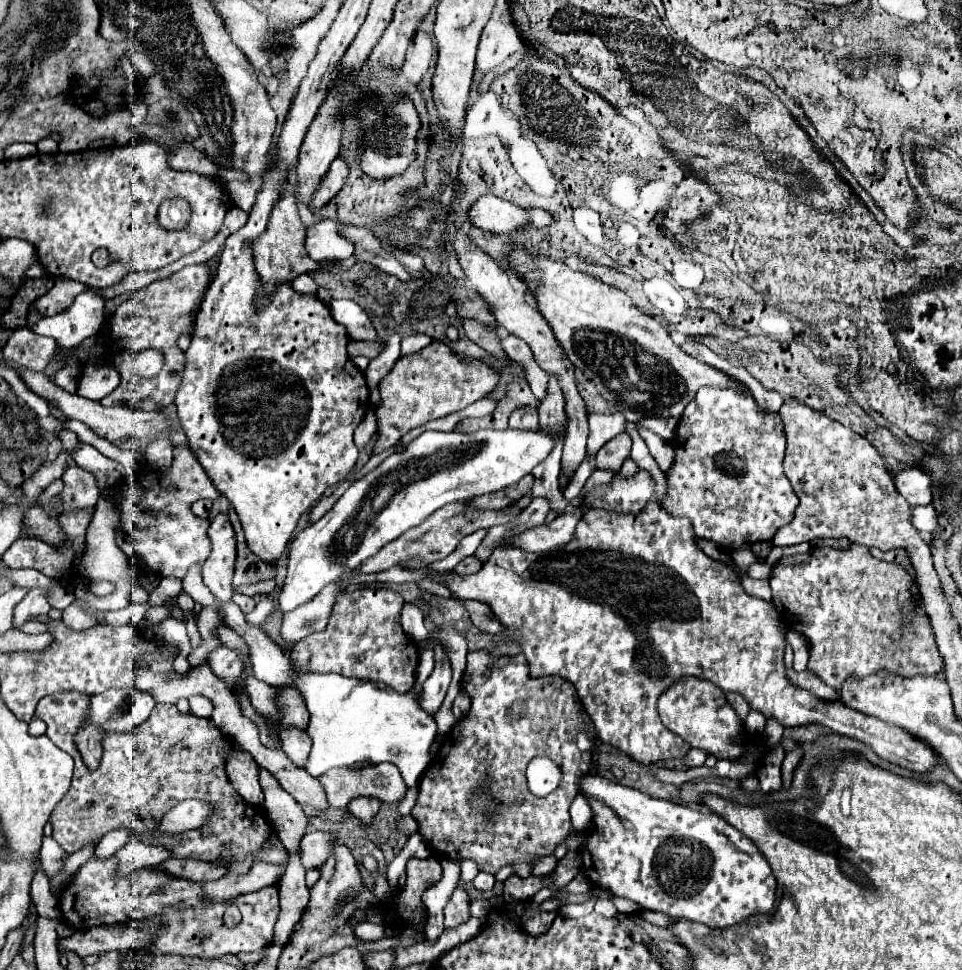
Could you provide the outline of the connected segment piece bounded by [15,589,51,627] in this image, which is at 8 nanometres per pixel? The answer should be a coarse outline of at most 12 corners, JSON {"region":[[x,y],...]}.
{"region":[[41,589],[15,607],[15,625],[19,627],[35,615],[47,615],[49,605]]}

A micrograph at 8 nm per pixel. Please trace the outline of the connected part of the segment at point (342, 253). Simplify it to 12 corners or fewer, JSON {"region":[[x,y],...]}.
{"region":[[341,221],[307,227],[311,259],[347,259],[353,243],[339,235]]}

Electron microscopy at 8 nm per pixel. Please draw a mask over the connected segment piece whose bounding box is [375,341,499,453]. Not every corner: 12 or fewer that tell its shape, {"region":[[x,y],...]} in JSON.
{"region":[[441,341],[379,383],[375,453],[461,411],[499,375]]}

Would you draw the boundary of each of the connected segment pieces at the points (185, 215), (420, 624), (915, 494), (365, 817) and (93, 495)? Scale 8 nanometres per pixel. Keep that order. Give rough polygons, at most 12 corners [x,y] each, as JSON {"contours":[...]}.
{"contours":[[[183,199],[165,201],[159,223],[183,229],[189,221],[189,205]],[[405,603],[401,625],[417,643],[427,641],[423,613]],[[917,467],[893,475],[911,507],[931,501],[929,475]],[[357,797],[348,809],[363,825],[371,825],[381,801]],[[69,465],[63,473],[65,509],[93,507],[97,485],[87,471]]]}

